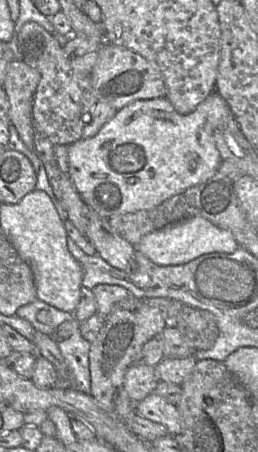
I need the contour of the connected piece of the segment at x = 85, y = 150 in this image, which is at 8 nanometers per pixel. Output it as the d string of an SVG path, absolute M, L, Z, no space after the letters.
M216 90L189 114L178 113L166 97L137 100L118 110L95 136L68 146L68 175L85 203L106 219L149 210L216 173L221 158L214 131L227 129L234 121L230 106Z

